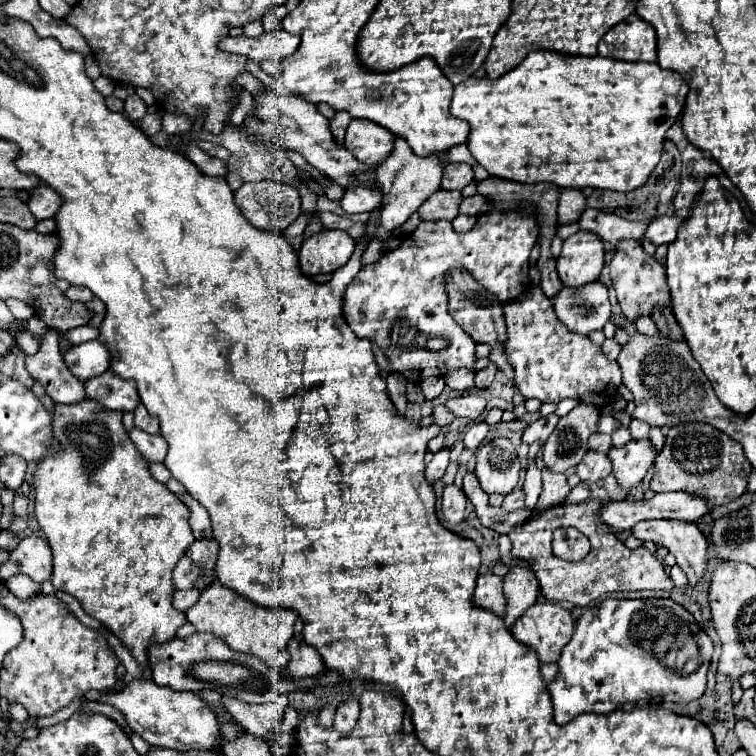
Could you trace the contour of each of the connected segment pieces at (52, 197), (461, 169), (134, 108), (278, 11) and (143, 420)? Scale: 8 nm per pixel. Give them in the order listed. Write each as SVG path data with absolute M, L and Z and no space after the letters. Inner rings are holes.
M38 185L32 193L30 193L30 201L28 201L28 207L30 211L36 215L36 219L52 219L58 209L62 205L62 199L60 195L48 187L48 185Z
M446 163L442 171L442 189L464 189L474 181L474 171L466 163Z
M134 93L134 95L130 95L130 97L124 101L124 111L128 113L128 117L130 117L132 121L136 121L136 119L140 119L140 117L146 113L146 103Z
M280 5L280 7L270 9L270 11L262 17L262 27L264 27L264 31L274 31L274 29L282 27L282 21L284 21L286 13L288 13L286 5Z
M142 403L136 407L134 415L136 415L136 417L134 417L134 423L136 423L138 429L142 429L142 431L146 431L146 433L152 433L152 435L156 435L156 433L160 431L158 419L156 419L154 415L150 415Z

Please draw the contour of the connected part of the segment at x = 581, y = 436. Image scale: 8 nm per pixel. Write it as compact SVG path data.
M580 403L562 417L544 443L544 467L554 473L564 473L570 467L576 467L588 453L588 437L598 431L598 419L600 409L588 403Z

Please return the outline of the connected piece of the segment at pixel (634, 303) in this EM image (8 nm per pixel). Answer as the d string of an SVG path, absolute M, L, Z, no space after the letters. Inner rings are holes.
M626 239L616 245L614 259L610 263L610 277L620 309L628 321L636 321L642 315L652 315L656 307L670 307L670 291L664 275L664 265L652 255L644 253L640 241Z

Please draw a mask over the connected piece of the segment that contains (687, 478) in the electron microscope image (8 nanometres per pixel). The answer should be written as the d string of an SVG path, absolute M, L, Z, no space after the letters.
M684 423L670 429L666 443L654 461L652 491L686 491L694 495L706 495L706 499L718 507L738 499L748 485L752 465L748 463L740 443L724 435L706 423Z

